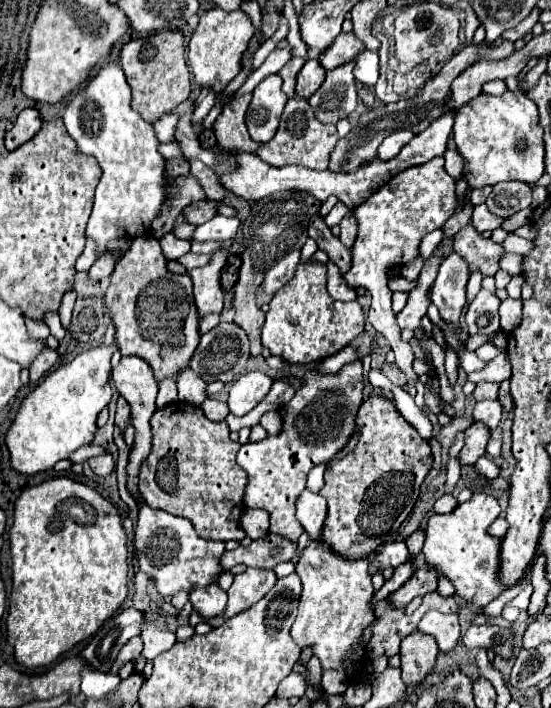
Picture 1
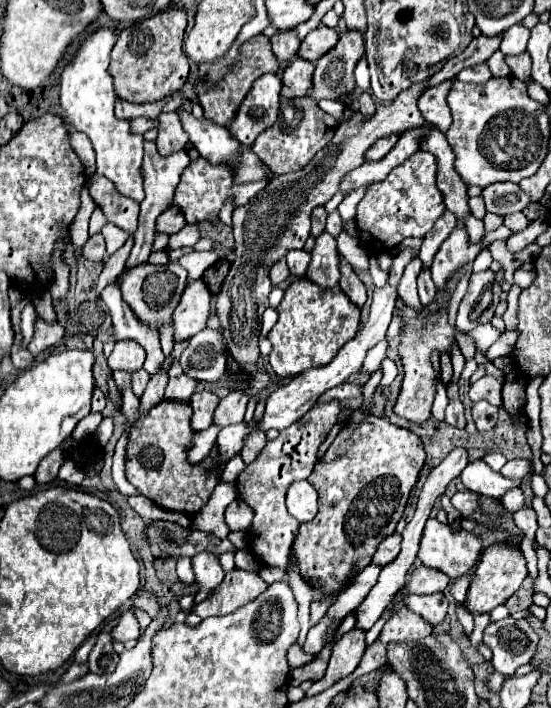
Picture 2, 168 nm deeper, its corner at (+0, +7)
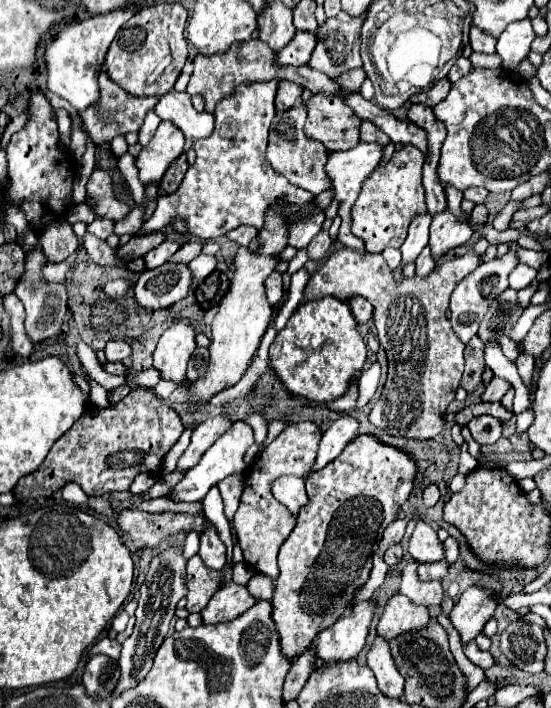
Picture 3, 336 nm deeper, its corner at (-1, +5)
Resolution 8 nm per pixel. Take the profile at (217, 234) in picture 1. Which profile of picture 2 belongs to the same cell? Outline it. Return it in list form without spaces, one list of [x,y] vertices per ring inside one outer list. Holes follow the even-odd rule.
[[[186,224],[180,232],[170,236],[168,248],[184,248],[184,246],[194,246],[200,240],[200,224]]]

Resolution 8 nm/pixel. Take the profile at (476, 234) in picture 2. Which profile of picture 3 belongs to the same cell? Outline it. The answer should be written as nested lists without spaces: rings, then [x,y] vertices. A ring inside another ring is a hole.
[[[445,186],[445,196],[447,196],[447,206],[449,206],[449,210],[461,220],[461,222],[465,222],[465,212],[461,210],[461,200],[463,200],[463,196],[461,196],[461,190],[457,190],[457,188],[453,188],[453,186]]]

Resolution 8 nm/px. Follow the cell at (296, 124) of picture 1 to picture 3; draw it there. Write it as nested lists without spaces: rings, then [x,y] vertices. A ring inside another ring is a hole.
[[[297,104],[295,108],[285,110],[285,112],[277,112],[271,122],[271,128],[269,128],[267,160],[291,184],[297,184],[317,196],[317,194],[329,190],[329,180],[325,178],[325,170],[323,170],[327,152],[325,152],[323,144],[317,144],[315,140],[309,140],[307,136],[303,136],[303,124],[305,124],[305,106],[303,104]]]

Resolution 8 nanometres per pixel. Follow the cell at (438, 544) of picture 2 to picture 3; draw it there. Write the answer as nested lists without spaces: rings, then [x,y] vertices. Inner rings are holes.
[[[423,520],[417,522],[409,538],[409,554],[417,562],[435,562],[443,560],[443,544],[437,540],[437,532]]]

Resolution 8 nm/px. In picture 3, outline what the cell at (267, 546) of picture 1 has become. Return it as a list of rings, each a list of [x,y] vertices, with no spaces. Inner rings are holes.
[[[123,510],[117,514],[117,524],[123,532],[131,536],[131,540],[143,548],[143,546],[159,546],[163,540],[169,540],[169,536],[175,536],[185,530],[197,530],[201,534],[201,528],[205,524],[203,514],[175,514],[175,512],[161,512],[161,514],[149,514],[141,510]]]

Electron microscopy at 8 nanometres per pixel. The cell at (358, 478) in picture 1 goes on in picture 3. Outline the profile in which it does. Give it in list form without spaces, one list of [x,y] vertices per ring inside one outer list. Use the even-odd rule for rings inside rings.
[[[357,436],[333,462],[307,476],[305,484],[309,502],[297,514],[297,526],[281,546],[279,576],[271,600],[273,622],[281,638],[281,652],[291,662],[311,648],[321,630],[335,624],[349,610],[355,592],[369,578],[373,548],[379,544],[383,530],[397,518],[401,504],[413,490],[415,472],[415,462],[403,450],[385,446],[375,436]]]

